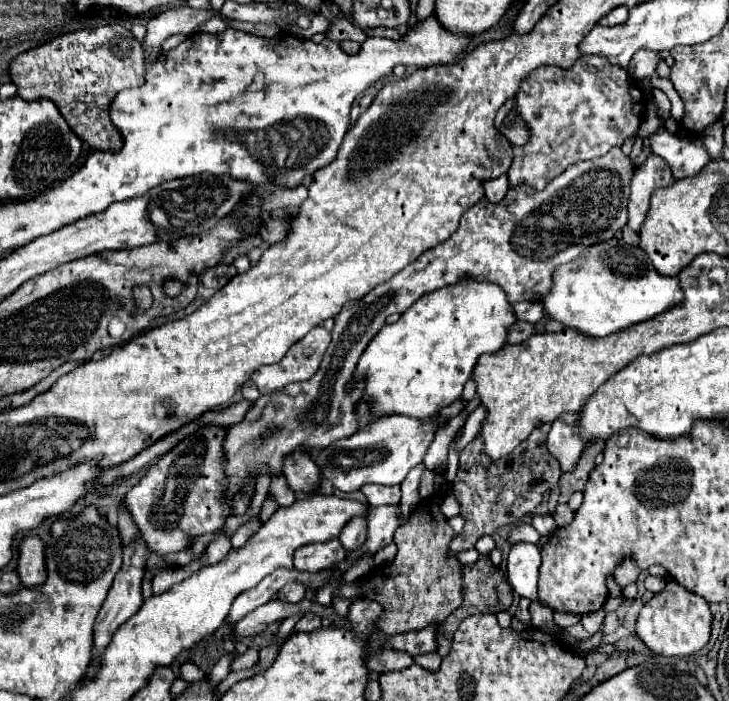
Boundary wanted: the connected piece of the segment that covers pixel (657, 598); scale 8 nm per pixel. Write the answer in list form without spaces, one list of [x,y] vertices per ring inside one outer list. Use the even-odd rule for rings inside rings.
[[[667,581],[667,587],[653,595],[641,609],[637,623],[637,637],[655,653],[665,657],[683,657],[703,649],[711,633],[711,611],[709,603],[691,591],[685,591],[677,581]]]

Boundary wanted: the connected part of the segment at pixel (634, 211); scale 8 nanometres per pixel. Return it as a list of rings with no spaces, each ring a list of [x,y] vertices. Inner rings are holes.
[[[651,155],[643,165],[637,167],[633,179],[631,179],[631,197],[629,197],[629,221],[627,225],[633,231],[639,231],[645,213],[649,211],[649,197],[653,191],[667,187],[673,181],[669,165],[657,157]]]

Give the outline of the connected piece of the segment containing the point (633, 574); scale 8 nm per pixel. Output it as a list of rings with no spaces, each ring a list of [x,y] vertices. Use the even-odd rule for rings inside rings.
[[[627,557],[627,559],[621,561],[621,565],[615,567],[613,577],[615,577],[617,585],[619,585],[621,589],[625,589],[629,583],[635,583],[635,581],[637,581],[637,577],[639,577],[639,567],[637,567],[637,563],[631,561],[631,557]]]

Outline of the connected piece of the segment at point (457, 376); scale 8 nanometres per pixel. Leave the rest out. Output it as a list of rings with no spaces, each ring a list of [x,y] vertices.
[[[455,283],[453,287],[441,287],[441,291],[433,291],[429,295],[423,295],[421,299],[417,299],[417,303],[413,303],[413,307],[409,307],[409,311],[405,311],[405,315],[399,317],[397,323],[381,327],[381,331],[371,339],[369,347],[363,351],[363,355],[361,355],[359,363],[357,363],[357,373],[355,373],[359,377],[367,379],[367,387],[363,391],[363,399],[369,399],[373,403],[373,415],[377,415],[377,417],[383,417],[383,415],[407,415],[407,417],[419,417],[419,419],[433,417],[439,409],[447,407],[449,403],[453,403],[453,401],[457,401],[461,397],[463,385],[471,379],[471,371],[473,371],[479,355],[483,355],[483,353],[497,353],[497,351],[501,351],[507,345],[509,329],[511,329],[511,325],[515,321],[517,321],[517,317],[515,317],[513,305],[509,303],[505,291],[501,291],[501,287],[497,287],[495,283]]]

